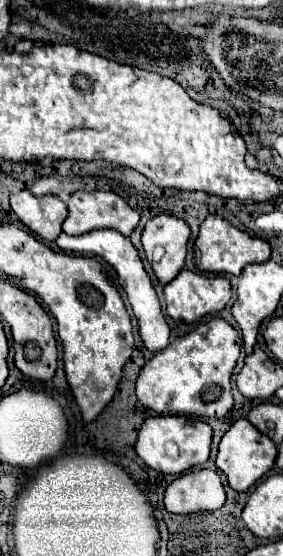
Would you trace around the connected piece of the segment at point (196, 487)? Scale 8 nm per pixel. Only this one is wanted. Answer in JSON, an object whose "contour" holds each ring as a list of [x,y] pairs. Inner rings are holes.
{"contour":[[[194,469],[176,477],[164,491],[164,507],[168,513],[196,513],[220,509],[226,501],[218,471]]]}

